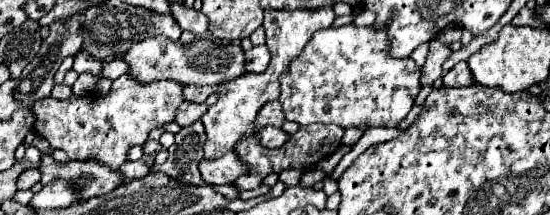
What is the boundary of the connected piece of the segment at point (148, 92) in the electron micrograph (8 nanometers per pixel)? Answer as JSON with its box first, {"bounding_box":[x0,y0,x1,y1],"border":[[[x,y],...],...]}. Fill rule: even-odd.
{"bounding_box":[35,76,183,170],"border":[[[129,76],[113,80],[107,96],[71,96],[67,100],[43,98],[35,102],[35,132],[41,134],[53,148],[67,152],[71,160],[93,158],[117,170],[125,162],[129,148],[147,140],[153,128],[175,120],[175,110],[183,102],[183,86],[173,80],[139,84]]]}

